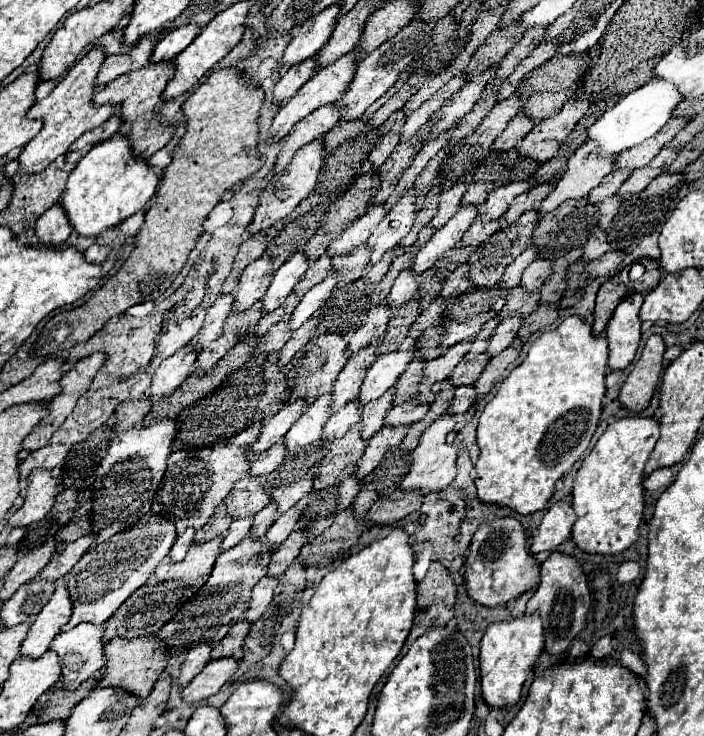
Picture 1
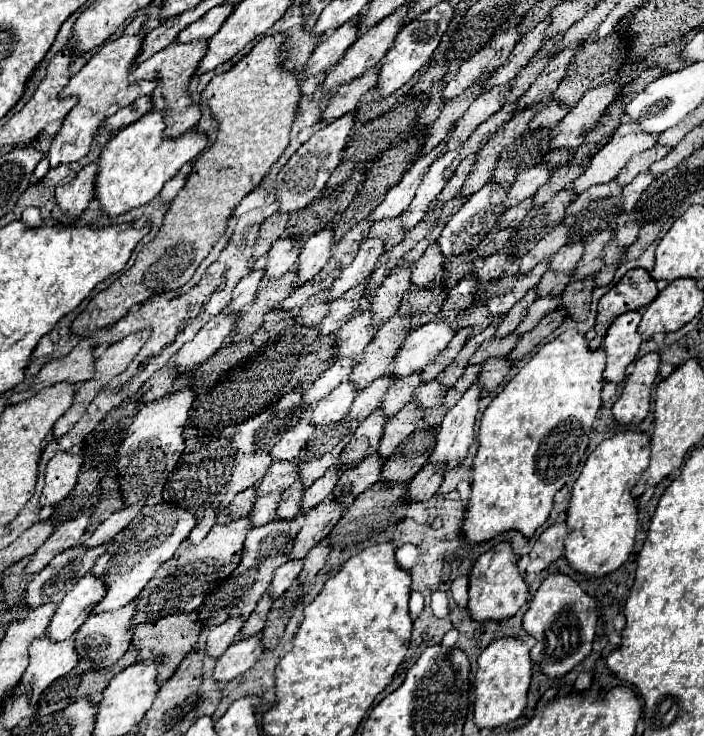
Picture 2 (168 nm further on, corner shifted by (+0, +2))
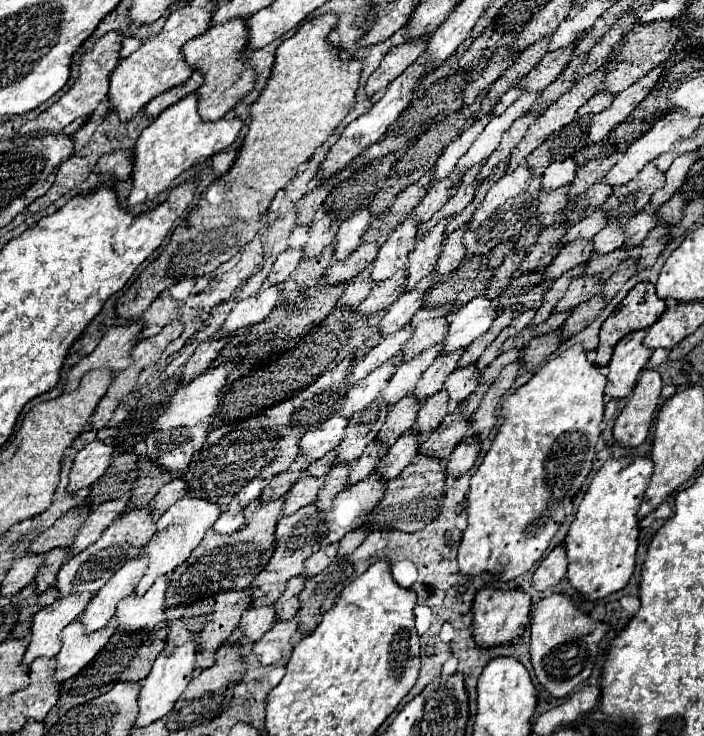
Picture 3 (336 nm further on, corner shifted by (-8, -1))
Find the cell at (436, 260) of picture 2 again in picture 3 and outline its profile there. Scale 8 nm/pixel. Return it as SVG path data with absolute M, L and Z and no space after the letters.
M467 226L455 230L455 232L447 238L447 242L445 242L443 250L441 250L441 256L439 256L439 260L437 260L437 266L435 266L435 272L437 272L439 276L445 276L445 274L453 272L453 270L461 264L461 260L465 258L465 248L463 248L463 244L461 244L461 238L463 238L465 228L467 228Z

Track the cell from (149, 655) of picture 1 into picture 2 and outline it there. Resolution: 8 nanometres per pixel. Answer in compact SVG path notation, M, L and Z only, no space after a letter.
M195 611L193 613L173 613L173 615L157 619L157 621L137 625L137 629L133 631L133 645L139 647L139 661L149 659L151 655L159 655L157 669L159 669L159 683L163 683L177 671L177 667L181 665L185 655L195 651L195 643L201 635L201 629L203 629L203 625L201 625L201 621L197 621Z

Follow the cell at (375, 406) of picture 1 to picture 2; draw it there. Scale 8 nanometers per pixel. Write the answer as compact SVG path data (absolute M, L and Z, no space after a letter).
M421 371L411 373L405 379L397 379L389 387L389 391L385 393L385 397L383 397L381 409L385 411L385 415L387 417L393 417L399 409L403 409L413 399L413 393L415 393L417 385L421 385Z

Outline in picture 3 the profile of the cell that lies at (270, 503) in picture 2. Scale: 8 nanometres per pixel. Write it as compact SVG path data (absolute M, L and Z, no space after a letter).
M303 476L299 478L291 490L287 492L285 496L285 504L283 504L283 514L293 514L297 512L299 508L311 504L317 496L317 488L321 488L321 482L317 478L311 478L311 476Z

